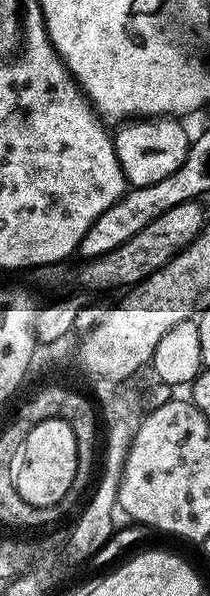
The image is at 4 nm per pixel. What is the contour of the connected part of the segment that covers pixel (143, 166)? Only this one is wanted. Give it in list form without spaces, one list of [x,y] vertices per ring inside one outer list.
[[[149,116],[132,118],[121,123],[114,132],[112,145],[118,158],[118,166],[122,166],[125,181],[131,187],[154,186],[154,182],[162,182],[162,178],[170,178],[182,162],[186,162],[190,135],[183,128],[179,119],[171,116]]]

